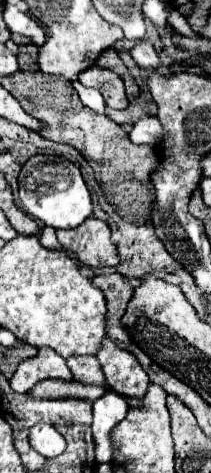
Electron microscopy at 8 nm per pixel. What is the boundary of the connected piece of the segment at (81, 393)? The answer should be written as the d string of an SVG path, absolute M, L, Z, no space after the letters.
M44 380L38 382L28 394L32 398L44 398L44 400L56 400L56 398L78 398L78 400L88 400L96 402L96 398L104 396L102 386L86 386L80 382L62 382L62 380Z

